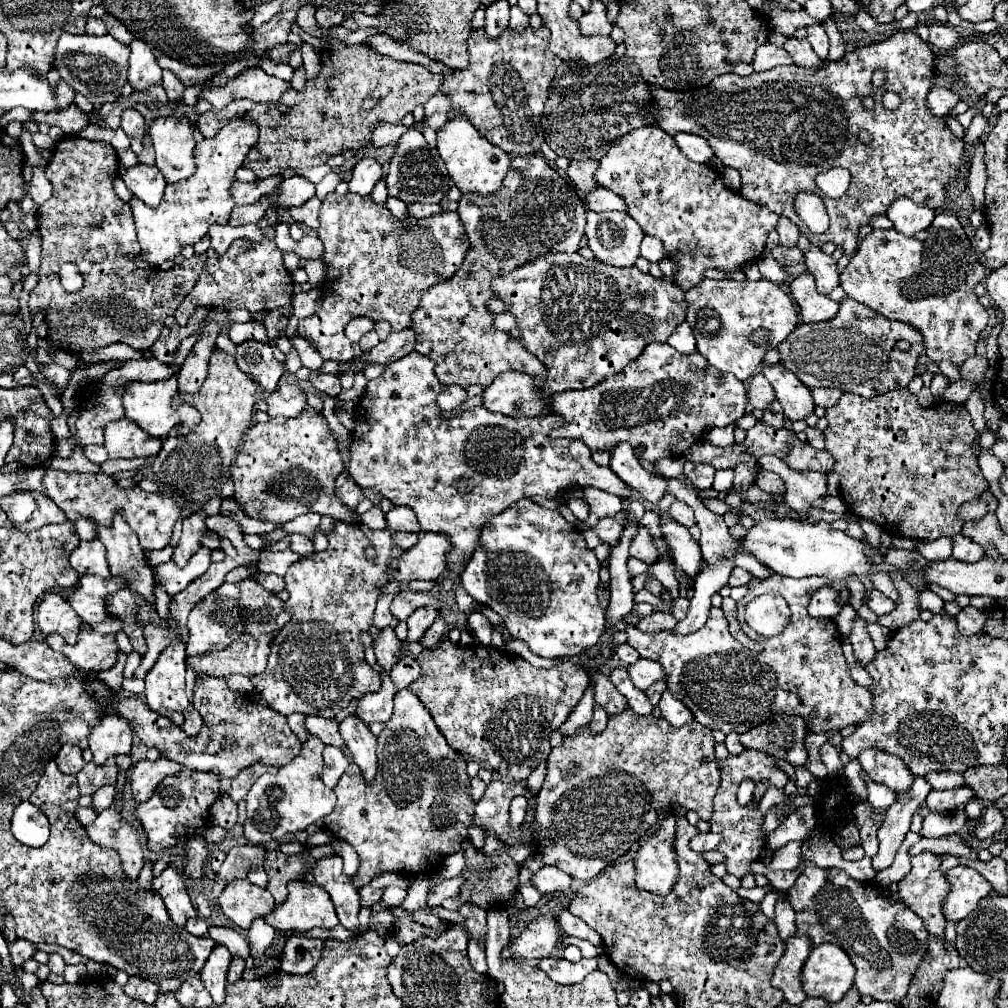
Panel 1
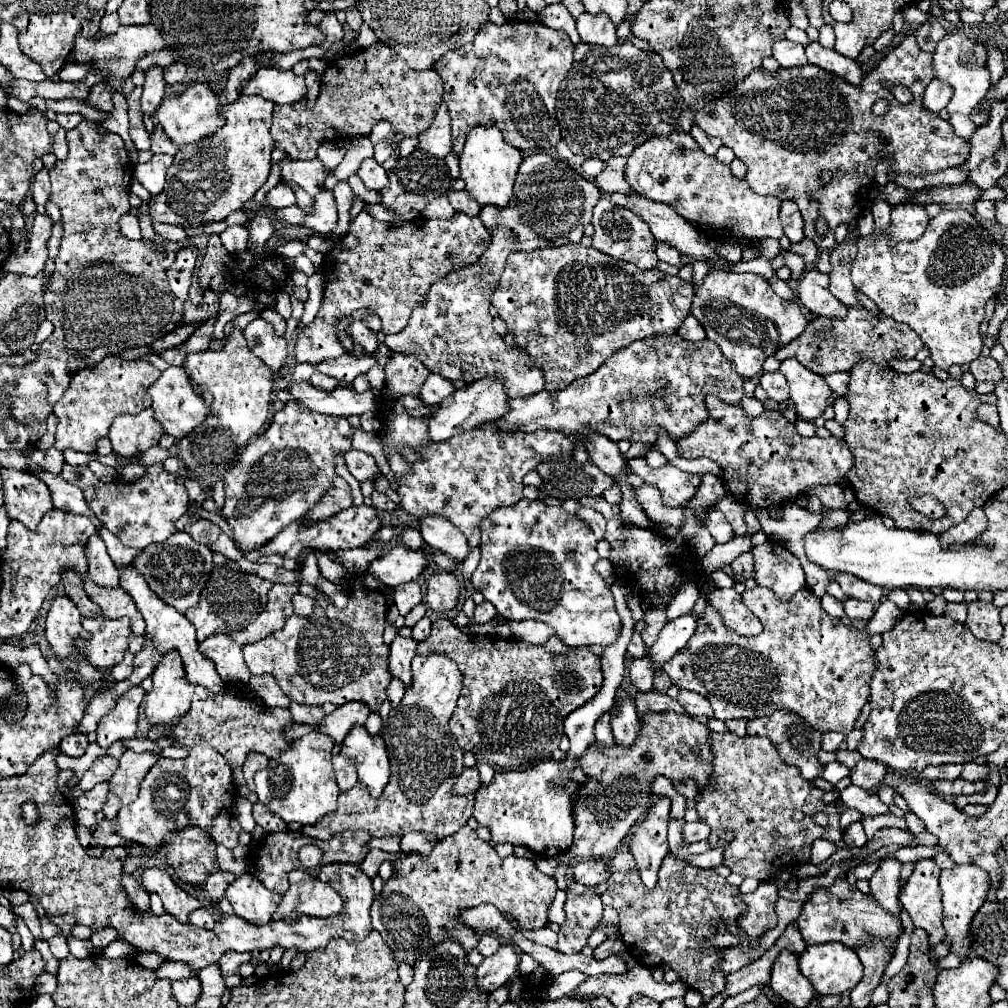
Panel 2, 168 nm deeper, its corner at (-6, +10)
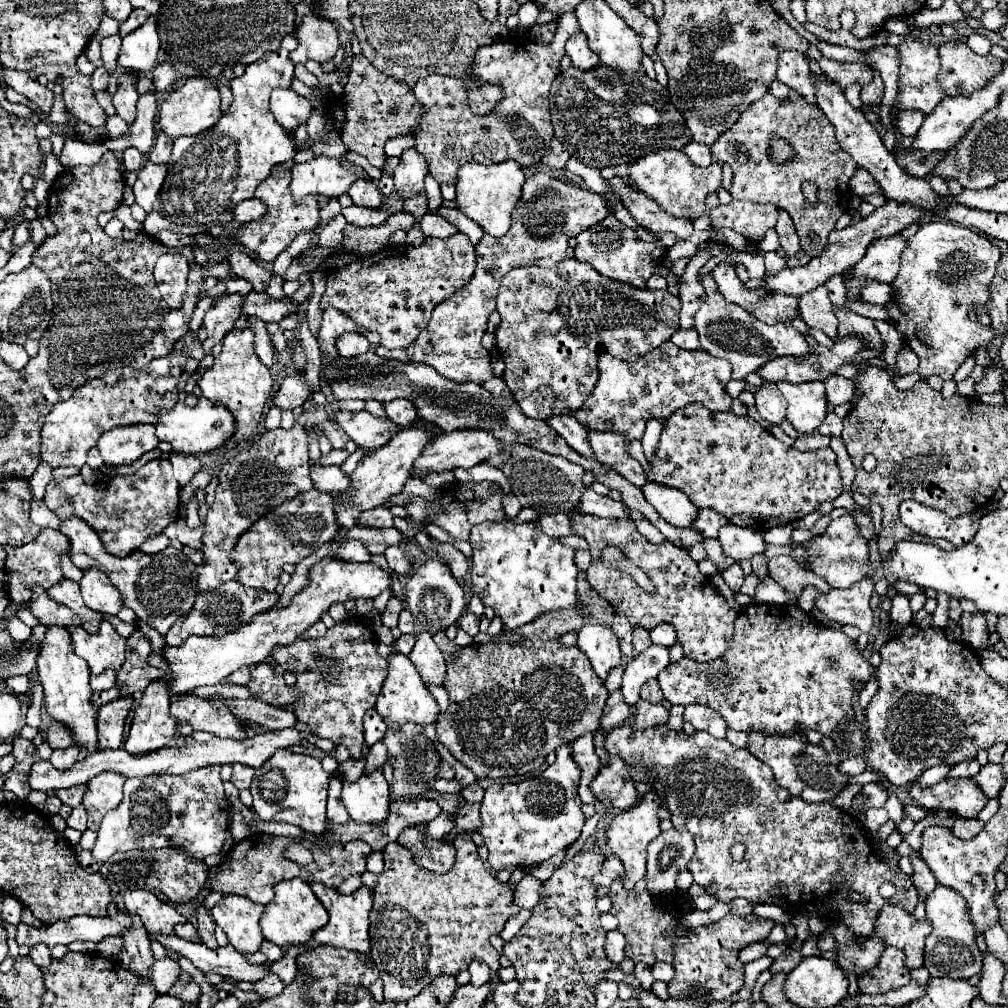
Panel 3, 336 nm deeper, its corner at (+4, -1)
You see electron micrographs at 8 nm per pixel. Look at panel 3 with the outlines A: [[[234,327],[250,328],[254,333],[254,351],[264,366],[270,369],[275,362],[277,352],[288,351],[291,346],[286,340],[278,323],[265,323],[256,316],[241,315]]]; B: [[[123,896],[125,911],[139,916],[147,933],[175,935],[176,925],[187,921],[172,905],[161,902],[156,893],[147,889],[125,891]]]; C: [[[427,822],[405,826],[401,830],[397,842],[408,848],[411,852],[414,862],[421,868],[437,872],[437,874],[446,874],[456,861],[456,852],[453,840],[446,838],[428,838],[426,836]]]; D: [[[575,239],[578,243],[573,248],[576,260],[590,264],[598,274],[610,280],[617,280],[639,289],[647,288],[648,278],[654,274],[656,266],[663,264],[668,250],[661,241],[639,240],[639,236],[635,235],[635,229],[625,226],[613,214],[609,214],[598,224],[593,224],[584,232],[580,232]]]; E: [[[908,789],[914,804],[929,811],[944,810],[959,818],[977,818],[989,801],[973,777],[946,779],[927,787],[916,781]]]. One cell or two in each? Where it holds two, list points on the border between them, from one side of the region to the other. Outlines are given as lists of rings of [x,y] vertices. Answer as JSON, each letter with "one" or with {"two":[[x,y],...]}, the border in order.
{"A":{"two":[[266,323],[266,331],[276,352]]},"B":"one","C":"one","D":"one","E":"one"}

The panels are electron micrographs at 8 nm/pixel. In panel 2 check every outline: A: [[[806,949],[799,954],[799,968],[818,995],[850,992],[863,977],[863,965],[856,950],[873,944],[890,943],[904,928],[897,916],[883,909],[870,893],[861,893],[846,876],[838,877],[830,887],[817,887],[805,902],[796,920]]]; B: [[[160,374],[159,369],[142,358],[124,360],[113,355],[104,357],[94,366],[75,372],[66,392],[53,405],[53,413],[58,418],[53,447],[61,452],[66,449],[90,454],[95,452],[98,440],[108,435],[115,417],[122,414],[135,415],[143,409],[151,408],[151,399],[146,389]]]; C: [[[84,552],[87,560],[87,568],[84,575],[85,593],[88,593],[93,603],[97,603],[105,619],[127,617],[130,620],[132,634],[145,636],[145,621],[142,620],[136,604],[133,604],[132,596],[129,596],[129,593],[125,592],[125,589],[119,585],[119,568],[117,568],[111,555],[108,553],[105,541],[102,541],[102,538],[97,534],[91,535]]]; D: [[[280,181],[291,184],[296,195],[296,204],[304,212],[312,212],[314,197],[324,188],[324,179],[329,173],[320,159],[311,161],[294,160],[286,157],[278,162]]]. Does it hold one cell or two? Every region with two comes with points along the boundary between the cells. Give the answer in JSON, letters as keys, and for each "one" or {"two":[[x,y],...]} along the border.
{"A":{"two":[[806,946],[832,940],[843,943],[855,950]]},"B":"one","C":{"two":[[85,575],[104,587],[112,587],[118,584]]},"D":{"two":[[291,184],[297,184],[312,198]]}}

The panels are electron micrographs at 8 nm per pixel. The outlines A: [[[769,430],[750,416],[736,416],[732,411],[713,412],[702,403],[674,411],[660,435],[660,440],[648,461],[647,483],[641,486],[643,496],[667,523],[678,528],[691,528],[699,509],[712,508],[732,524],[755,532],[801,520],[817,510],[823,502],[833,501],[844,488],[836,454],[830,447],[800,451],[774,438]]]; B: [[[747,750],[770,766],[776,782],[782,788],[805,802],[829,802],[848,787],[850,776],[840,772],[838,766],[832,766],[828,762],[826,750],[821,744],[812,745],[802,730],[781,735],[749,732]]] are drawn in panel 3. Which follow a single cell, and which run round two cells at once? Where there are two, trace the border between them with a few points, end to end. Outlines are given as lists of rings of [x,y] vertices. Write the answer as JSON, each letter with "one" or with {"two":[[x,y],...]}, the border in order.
{"A":{"two":[[647,482],[654,481],[668,487],[676,487],[698,509]]},"B":"one"}

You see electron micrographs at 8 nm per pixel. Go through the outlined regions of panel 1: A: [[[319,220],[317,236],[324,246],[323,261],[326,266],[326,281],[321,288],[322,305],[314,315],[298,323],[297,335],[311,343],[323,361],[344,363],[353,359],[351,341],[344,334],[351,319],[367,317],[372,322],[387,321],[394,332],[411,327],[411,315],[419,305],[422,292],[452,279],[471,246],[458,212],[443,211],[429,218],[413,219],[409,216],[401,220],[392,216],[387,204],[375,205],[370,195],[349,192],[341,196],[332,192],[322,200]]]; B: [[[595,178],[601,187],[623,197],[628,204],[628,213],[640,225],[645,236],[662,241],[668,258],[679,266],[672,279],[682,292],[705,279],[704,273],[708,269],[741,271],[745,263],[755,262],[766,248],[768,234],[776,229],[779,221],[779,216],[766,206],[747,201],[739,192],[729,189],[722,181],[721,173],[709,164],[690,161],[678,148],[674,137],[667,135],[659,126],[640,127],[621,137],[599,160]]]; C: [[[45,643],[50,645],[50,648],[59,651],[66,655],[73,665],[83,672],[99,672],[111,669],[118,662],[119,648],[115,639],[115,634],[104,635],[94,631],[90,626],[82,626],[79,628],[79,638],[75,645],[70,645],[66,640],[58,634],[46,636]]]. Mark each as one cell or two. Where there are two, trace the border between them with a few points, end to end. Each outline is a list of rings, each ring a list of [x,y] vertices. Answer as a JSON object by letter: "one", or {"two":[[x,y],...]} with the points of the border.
{"A":"one","B":"one","C":"one"}

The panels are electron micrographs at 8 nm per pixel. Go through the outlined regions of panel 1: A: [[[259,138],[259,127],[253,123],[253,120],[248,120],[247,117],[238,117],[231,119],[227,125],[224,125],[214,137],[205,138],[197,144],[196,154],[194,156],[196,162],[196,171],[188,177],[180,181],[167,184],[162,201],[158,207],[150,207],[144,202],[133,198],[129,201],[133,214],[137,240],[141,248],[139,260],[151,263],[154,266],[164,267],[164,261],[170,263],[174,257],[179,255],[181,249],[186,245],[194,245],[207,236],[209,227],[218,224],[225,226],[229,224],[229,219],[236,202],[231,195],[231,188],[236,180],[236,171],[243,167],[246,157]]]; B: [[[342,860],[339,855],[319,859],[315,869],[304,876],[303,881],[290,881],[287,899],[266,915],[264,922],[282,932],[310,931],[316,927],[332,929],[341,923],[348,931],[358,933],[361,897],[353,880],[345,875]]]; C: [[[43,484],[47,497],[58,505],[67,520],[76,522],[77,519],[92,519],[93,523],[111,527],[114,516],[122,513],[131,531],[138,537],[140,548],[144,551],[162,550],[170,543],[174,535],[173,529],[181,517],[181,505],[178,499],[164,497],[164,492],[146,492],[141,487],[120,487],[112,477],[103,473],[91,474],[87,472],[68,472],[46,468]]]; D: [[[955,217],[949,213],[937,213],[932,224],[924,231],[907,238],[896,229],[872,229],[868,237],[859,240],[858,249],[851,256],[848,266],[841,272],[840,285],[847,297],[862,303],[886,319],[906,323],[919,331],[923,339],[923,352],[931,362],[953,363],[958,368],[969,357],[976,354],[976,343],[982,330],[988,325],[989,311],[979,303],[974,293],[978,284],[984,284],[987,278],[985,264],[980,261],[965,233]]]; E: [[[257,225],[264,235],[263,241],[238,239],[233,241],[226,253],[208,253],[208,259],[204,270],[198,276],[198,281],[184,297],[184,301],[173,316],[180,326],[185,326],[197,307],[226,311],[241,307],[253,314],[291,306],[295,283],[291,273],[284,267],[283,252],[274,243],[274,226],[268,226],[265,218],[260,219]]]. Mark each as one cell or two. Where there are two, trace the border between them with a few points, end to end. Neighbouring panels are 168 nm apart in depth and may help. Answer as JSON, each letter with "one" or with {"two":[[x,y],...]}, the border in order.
{"A":"one","B":{"two":[[303,879],[317,884],[325,890],[333,904],[339,922]]},"C":"one","D":"one","E":"one"}

